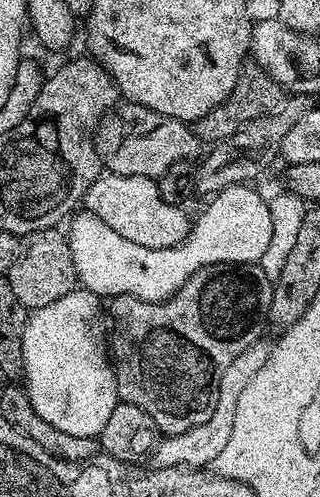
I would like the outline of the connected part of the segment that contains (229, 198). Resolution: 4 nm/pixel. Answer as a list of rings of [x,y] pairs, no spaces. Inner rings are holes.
[[[243,184],[218,191],[207,201],[210,203],[206,211],[193,219],[185,242],[163,250],[144,248],[144,244],[124,240],[120,232],[112,232],[112,228],[95,214],[75,213],[69,219],[68,241],[79,283],[99,296],[115,298],[127,294],[140,300],[162,302],[172,297],[201,266],[221,262],[261,263],[268,240],[272,240],[272,216],[269,201],[265,197],[262,199],[254,188]]]

